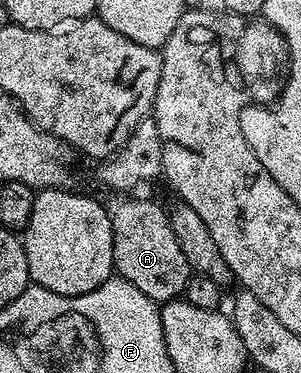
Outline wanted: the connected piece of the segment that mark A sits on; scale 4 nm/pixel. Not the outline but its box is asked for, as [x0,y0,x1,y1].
[111,197,191,303]

